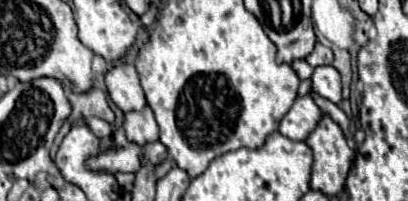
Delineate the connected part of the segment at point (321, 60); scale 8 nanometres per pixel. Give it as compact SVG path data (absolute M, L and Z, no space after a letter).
M317 42L315 44L315 50L305 58L313 68L317 68L317 66L329 66L329 64L333 64L333 52L331 52L331 48L327 48L327 46L323 46L321 42Z

